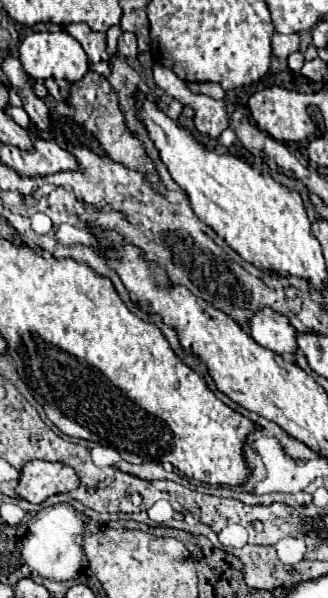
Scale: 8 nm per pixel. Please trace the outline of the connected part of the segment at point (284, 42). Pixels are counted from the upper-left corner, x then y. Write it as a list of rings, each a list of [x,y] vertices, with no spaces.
[[[275,33],[273,35],[273,55],[277,55],[279,59],[287,59],[291,53],[295,53],[299,49],[299,35],[281,35]]]

